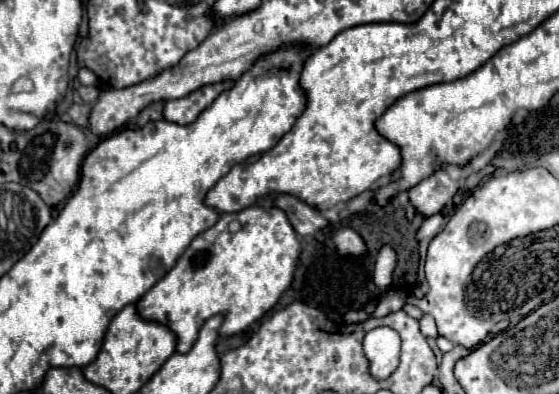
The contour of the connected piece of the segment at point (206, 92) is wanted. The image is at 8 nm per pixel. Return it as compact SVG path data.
M223 80L223 82L217 82L217 84L207 84L179 100L169 100L163 108L163 118L169 120L169 122L175 122L175 124L181 124L181 126L187 126L191 122L197 120L197 116L207 108L211 106L211 102L223 92L223 90L229 90L233 86L233 80Z

